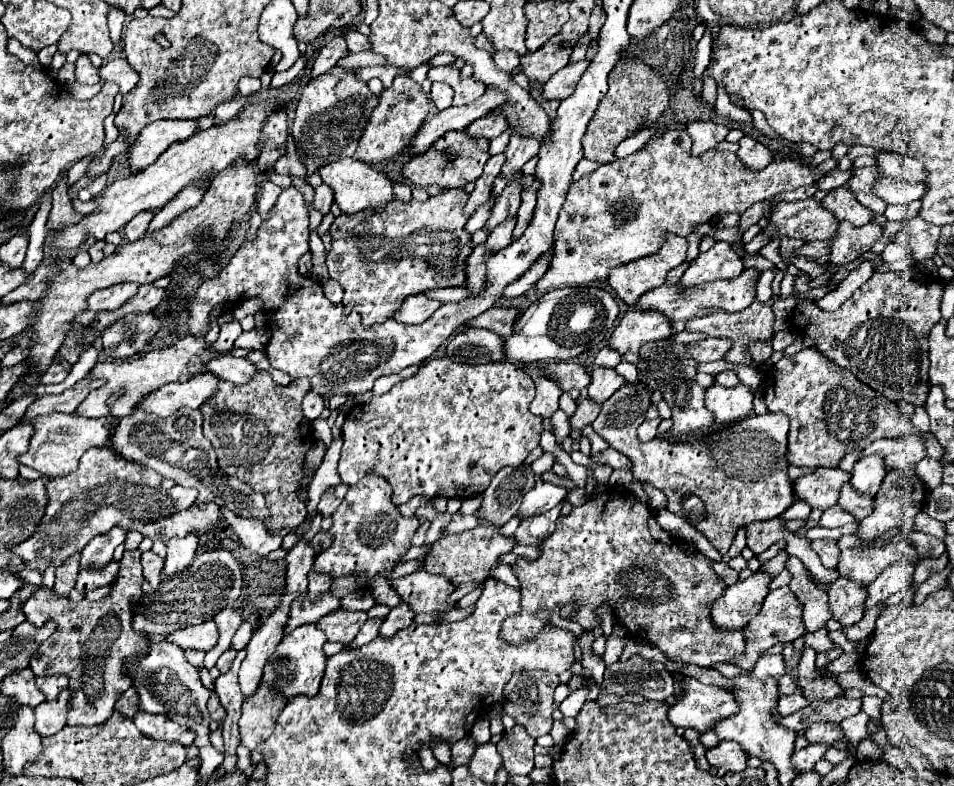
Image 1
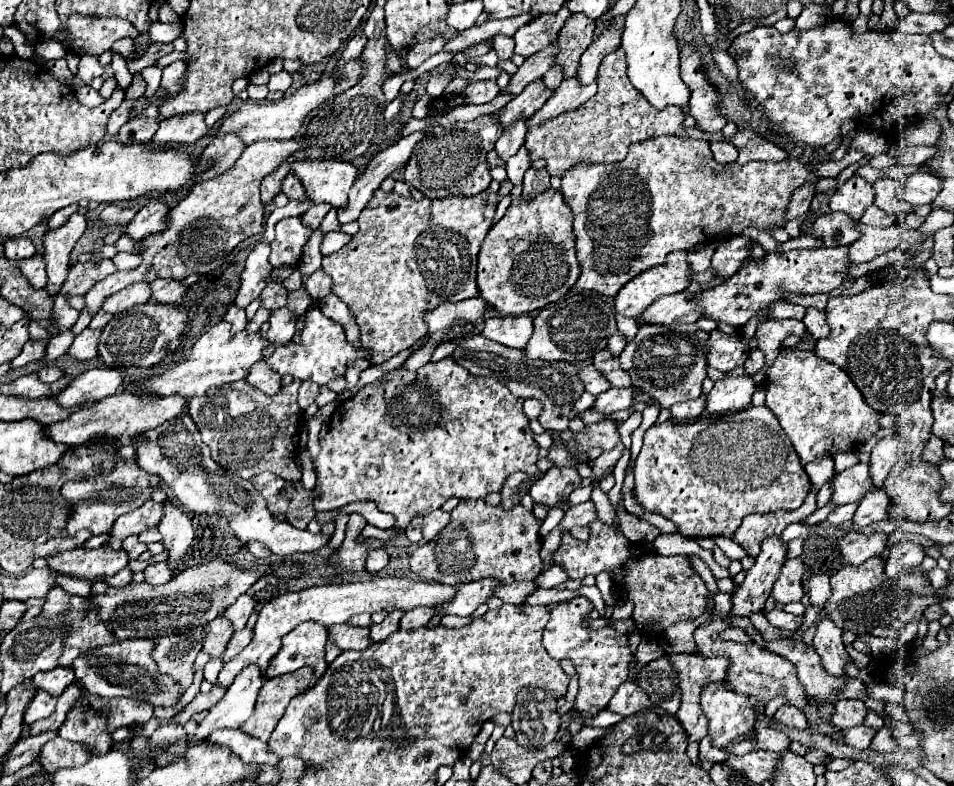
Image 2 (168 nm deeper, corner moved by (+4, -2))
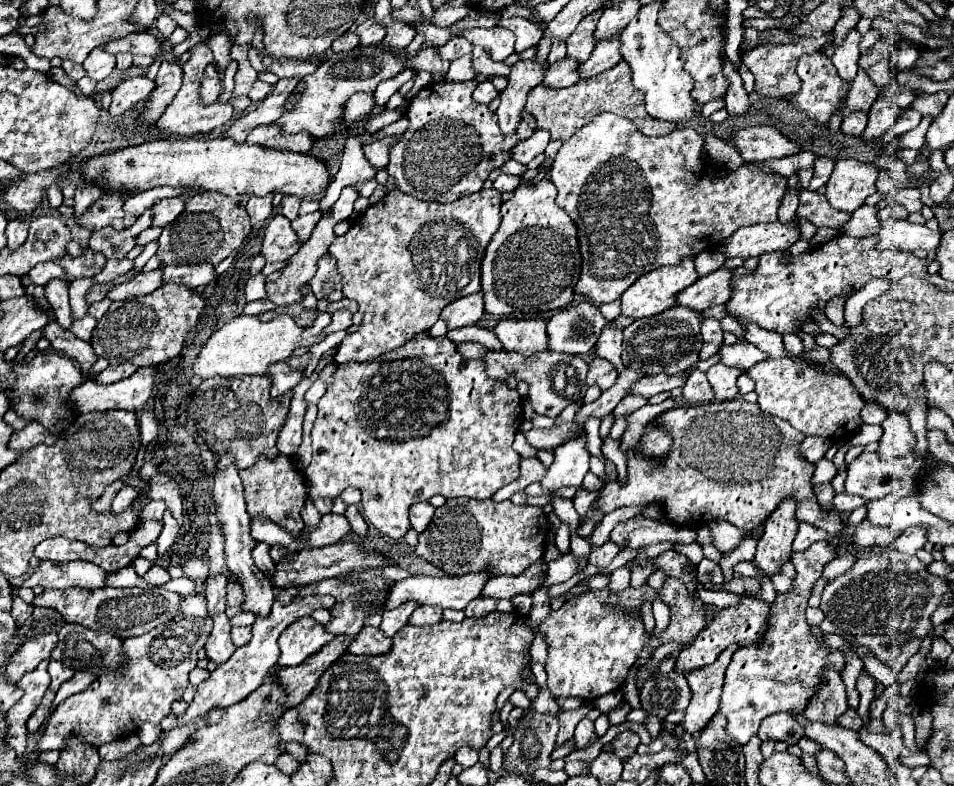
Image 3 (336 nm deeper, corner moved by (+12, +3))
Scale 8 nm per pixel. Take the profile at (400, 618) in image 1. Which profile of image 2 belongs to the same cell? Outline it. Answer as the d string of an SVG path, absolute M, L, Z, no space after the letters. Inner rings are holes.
M414 608L414 610L408 610L400 622L400 628L404 630L414 630L414 628L422 628L422 626L428 626L428 622L432 620L434 616L434 610L432 608Z

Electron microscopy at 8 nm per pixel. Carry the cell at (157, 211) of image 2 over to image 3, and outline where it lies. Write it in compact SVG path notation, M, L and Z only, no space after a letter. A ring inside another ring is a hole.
M170 197L170 199L160 199L152 207L152 225L154 227L164 227L172 223L184 209L184 199L182 197Z

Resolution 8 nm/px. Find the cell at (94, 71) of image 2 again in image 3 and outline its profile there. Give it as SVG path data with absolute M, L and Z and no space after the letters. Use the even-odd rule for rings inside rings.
M98 47L98 49L92 49L92 53L88 53L88 57L82 63L82 67L84 67L84 71L86 71L86 75L90 79L100 81L100 79L104 79L104 77L108 77L112 73L114 63L116 63L114 55L106 53L104 49Z

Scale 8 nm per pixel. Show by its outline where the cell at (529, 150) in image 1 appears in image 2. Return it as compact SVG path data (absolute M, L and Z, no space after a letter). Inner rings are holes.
M564 78L562 84L556 88L554 96L532 118L528 118L528 126L542 124L562 112L574 110L580 104L584 104L586 100L590 100L594 94L596 94L596 82L592 82L588 86L580 86L580 82L576 82L576 78Z

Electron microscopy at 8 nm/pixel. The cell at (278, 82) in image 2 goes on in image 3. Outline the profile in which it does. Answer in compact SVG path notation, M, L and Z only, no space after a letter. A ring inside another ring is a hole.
M256 81L254 87L252 87L252 91L248 93L248 97L250 97L254 103L260 103L260 101L270 93L270 91L272 91L272 85L262 83L262 81Z

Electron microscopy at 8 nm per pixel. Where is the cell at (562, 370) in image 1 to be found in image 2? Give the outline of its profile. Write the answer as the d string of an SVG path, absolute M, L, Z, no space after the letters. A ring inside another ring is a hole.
M592 364L590 366L584 366L584 370L580 370L580 378L584 380L584 386L586 386L586 392L598 396L606 390L610 390L610 382L604 378L604 374L600 374Z

